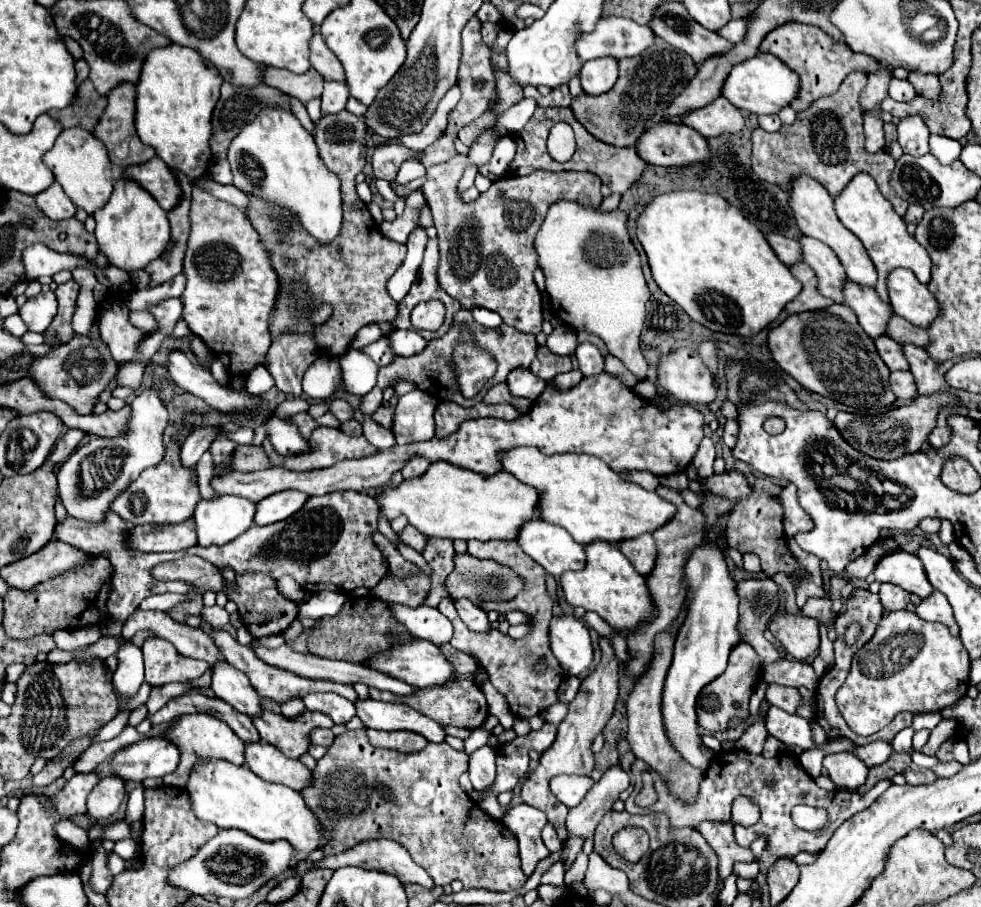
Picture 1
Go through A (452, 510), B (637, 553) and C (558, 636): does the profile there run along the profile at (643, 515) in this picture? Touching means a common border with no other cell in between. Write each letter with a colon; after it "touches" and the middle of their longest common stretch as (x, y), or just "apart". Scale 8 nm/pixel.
A: touches (528, 485)
B: touches (635, 538)
C: apart

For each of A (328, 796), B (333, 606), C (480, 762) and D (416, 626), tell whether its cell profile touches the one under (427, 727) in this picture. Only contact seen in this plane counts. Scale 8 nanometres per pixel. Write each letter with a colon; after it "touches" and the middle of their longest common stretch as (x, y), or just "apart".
A: touches (436, 743)
B: apart
C: apart
D: apart

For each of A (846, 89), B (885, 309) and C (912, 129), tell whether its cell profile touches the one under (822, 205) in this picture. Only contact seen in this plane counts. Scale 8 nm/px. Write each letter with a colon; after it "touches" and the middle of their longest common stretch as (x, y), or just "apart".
A: touches (812, 179)
B: touches (860, 284)
C: apart

